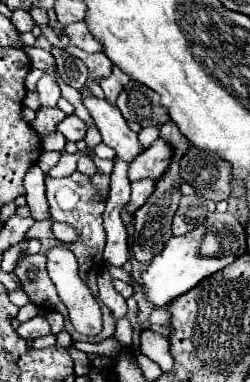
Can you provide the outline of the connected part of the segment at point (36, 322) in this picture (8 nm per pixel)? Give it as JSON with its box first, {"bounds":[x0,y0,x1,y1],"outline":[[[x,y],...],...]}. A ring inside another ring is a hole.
{"bounds":[16,315,50,339],"outline":[[[36,315],[30,321],[20,323],[20,327],[16,329],[16,333],[22,339],[36,339],[36,337],[42,337],[42,335],[50,335],[50,325],[48,325],[48,321],[44,317]]]}

